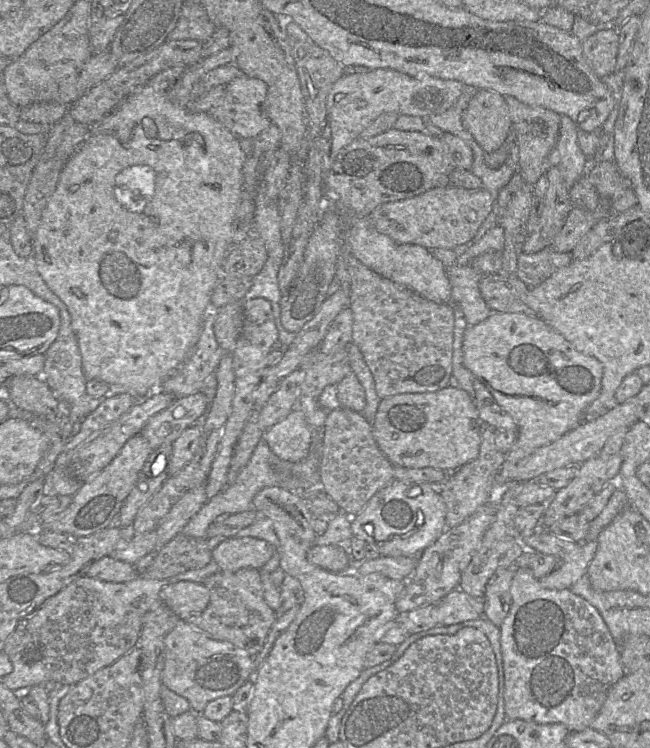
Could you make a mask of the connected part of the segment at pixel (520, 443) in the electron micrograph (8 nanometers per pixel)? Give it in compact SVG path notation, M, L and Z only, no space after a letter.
M492 313L486 320L474 326L468 326L463 339L464 366L490 391L498 405L508 413L517 424L517 437L513 447L506 453L505 461L495 477L495 493L499 493L509 483L510 471L521 460L533 454L536 450L560 439L568 432L574 430L582 423L582 413L599 396L603 366L594 357L577 351L561 334L546 324L537 316L523 313Z

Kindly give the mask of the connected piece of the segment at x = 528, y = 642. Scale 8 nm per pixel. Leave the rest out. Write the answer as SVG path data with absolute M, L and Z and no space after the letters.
M514 566L513 571L511 607L500 626L506 718L563 724L570 732L583 730L591 725L609 690L624 675L619 647L602 616L585 599L569 589L544 588L528 568Z

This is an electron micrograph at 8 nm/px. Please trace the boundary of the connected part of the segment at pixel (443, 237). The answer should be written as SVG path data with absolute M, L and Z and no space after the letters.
M436 187L419 195L384 203L368 218L377 231L398 243L417 244L428 250L452 249L471 240L492 212L494 200L485 189Z

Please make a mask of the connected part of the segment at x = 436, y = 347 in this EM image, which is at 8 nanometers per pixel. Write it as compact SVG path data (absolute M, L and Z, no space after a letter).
M353 255L349 257L348 307L353 313L352 343L361 351L369 367L375 390L382 400L405 393L435 392L448 386L452 376L454 306L438 304L377 274Z

